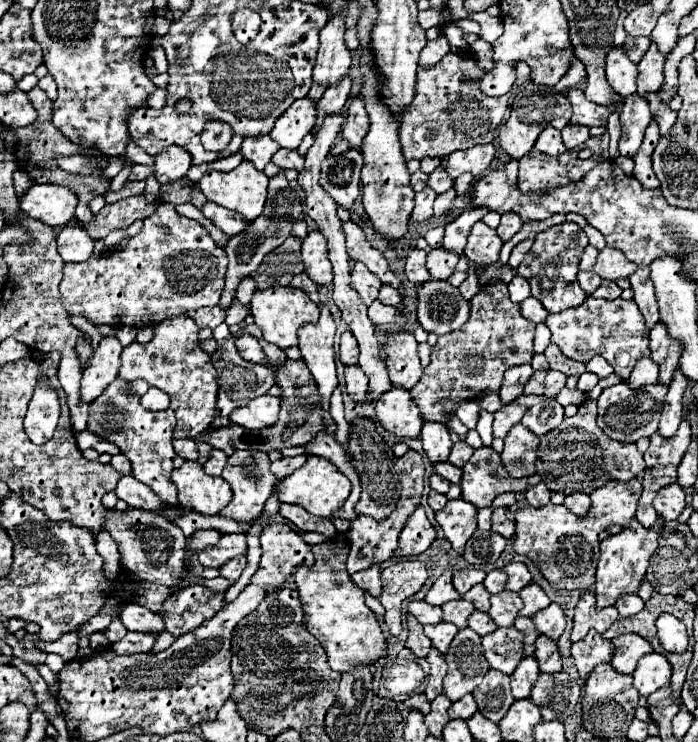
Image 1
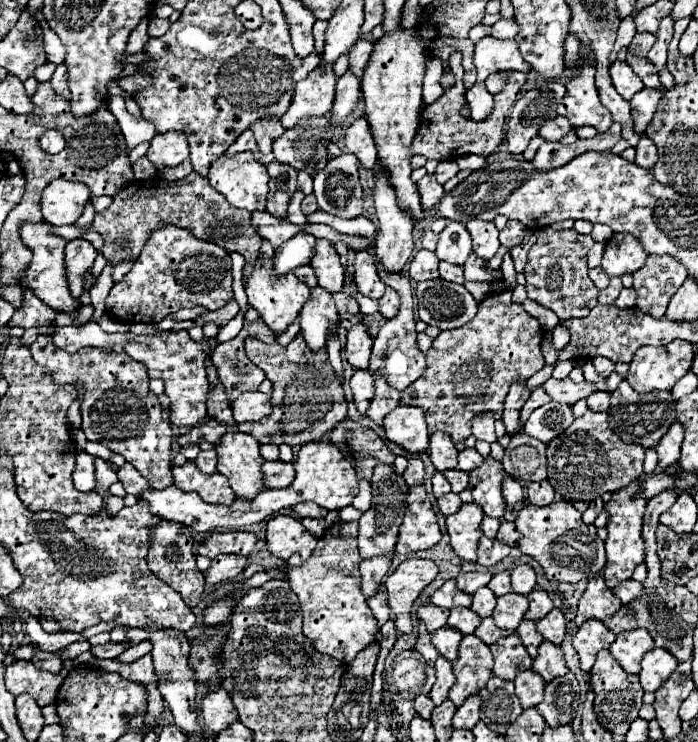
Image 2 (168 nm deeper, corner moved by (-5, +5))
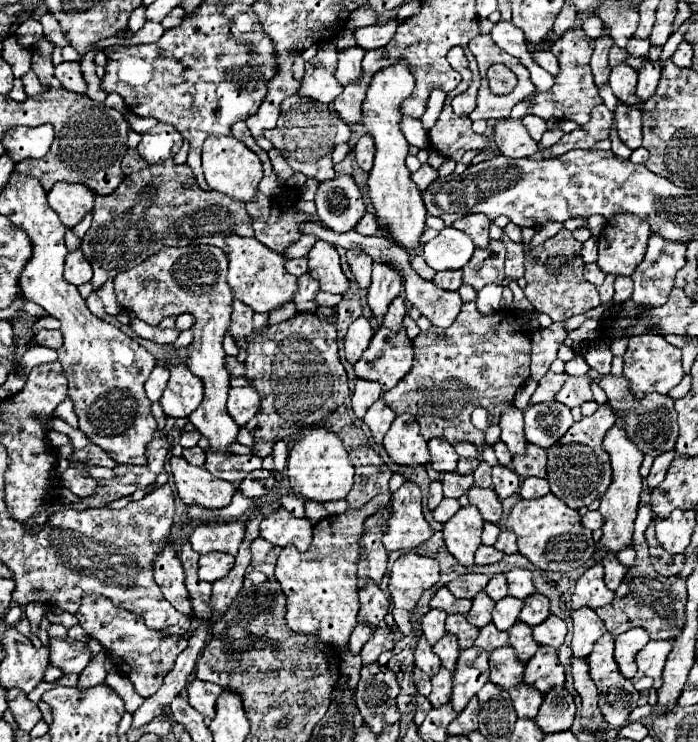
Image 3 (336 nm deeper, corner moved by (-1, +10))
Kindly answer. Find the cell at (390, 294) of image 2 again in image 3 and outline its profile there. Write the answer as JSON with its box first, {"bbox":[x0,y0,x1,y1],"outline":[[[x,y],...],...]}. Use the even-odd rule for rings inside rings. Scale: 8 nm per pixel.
{"bbox":[382,297,406,329],"outline":[[[396,297],[396,301],[390,303],[386,315],[382,317],[382,323],[388,327],[388,329],[398,329],[402,327],[402,319],[406,315],[406,305],[404,305],[404,299],[402,297]]]}

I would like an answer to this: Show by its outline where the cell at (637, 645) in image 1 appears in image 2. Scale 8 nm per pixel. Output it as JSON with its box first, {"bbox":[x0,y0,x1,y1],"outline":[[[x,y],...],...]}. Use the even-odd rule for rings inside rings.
{"bbox":[610,630,656,674],"outline":[[[628,630],[616,636],[614,644],[610,646],[610,652],[628,674],[638,674],[642,656],[654,648],[656,644],[652,642],[648,630]]]}

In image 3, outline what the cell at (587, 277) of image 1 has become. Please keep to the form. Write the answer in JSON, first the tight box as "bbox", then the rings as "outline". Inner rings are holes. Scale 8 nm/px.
{"bbox":[584,263,606,287],"outline":[[[590,263],[590,265],[586,265],[586,269],[584,269],[584,275],[586,275],[586,279],[588,279],[590,283],[594,283],[596,287],[600,287],[600,285],[602,285],[602,281],[604,281],[604,277],[606,277],[606,273],[604,273],[604,271],[600,271],[596,263]]]}

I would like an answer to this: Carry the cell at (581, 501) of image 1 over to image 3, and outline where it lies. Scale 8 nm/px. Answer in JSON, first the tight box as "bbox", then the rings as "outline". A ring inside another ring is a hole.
{"bbox":[582,511,602,529],"outline":[[[588,511],[584,517],[582,517],[582,525],[588,527],[588,529],[600,529],[602,527],[602,517],[598,511]]]}

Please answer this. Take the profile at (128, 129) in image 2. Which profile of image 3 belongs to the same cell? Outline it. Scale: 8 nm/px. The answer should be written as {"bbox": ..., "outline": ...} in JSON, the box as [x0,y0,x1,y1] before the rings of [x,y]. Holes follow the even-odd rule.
{"bbox":[124,111,158,135],"outline":[[[128,111],[128,113],[124,113],[124,117],[126,117],[126,121],[128,121],[130,129],[132,129],[132,131],[136,131],[136,133],[140,133],[140,135],[142,135],[142,133],[146,133],[148,129],[152,129],[152,127],[158,123],[158,121],[156,121],[156,119],[152,119],[152,117],[150,117],[150,119],[146,119],[146,117],[138,117],[138,115],[130,113],[130,111]]]}

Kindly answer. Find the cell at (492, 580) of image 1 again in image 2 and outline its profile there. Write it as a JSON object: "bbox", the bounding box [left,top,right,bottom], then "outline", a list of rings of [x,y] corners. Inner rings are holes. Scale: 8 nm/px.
{"bbox":[488,572,510,598],"outline":[[[498,572],[498,574],[490,580],[488,586],[494,590],[494,594],[496,594],[498,598],[504,596],[504,594],[508,594],[508,592],[510,592],[510,572]]]}

